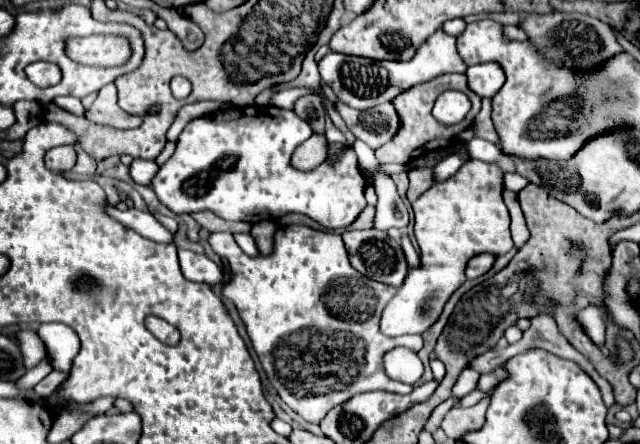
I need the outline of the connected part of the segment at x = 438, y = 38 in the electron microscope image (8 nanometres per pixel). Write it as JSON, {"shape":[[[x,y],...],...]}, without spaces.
{"shape":[[[443,29],[435,31],[419,49],[417,55],[409,61],[371,61],[365,57],[353,57],[353,55],[341,55],[341,53],[327,53],[319,61],[319,73],[325,85],[333,89],[337,99],[343,105],[349,105],[353,109],[371,109],[381,103],[391,103],[397,95],[403,91],[427,83],[443,73],[465,73],[467,65],[457,55],[455,49],[455,37],[447,35]]]}

